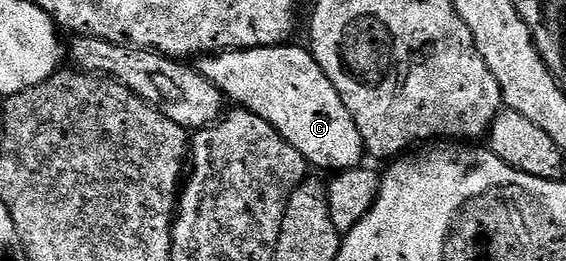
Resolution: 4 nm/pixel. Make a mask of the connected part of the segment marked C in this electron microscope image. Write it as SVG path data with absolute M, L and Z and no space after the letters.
M293 42L267 46L266 48L234 48L232 52L219 52L202 56L195 67L207 82L211 82L223 93L226 101L247 109L251 114L259 114L263 122L271 122L299 154L314 169L333 168L344 170L358 167L361 159L366 159L365 140L359 134L359 126L355 126L355 118L351 118L351 110L343 106L343 98L339 98L339 90L331 86L331 78L323 74L319 62L315 62L313 53L308 47L296 48Z

